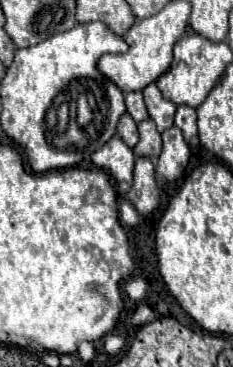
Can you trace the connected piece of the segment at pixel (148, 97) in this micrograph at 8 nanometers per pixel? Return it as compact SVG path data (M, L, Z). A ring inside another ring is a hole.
M152 84L152 86L146 86L144 88L144 100L146 100L146 106L148 106L148 114L150 118L158 124L158 130L164 132L168 128L174 126L174 114L176 114L176 104L166 100L158 86Z

